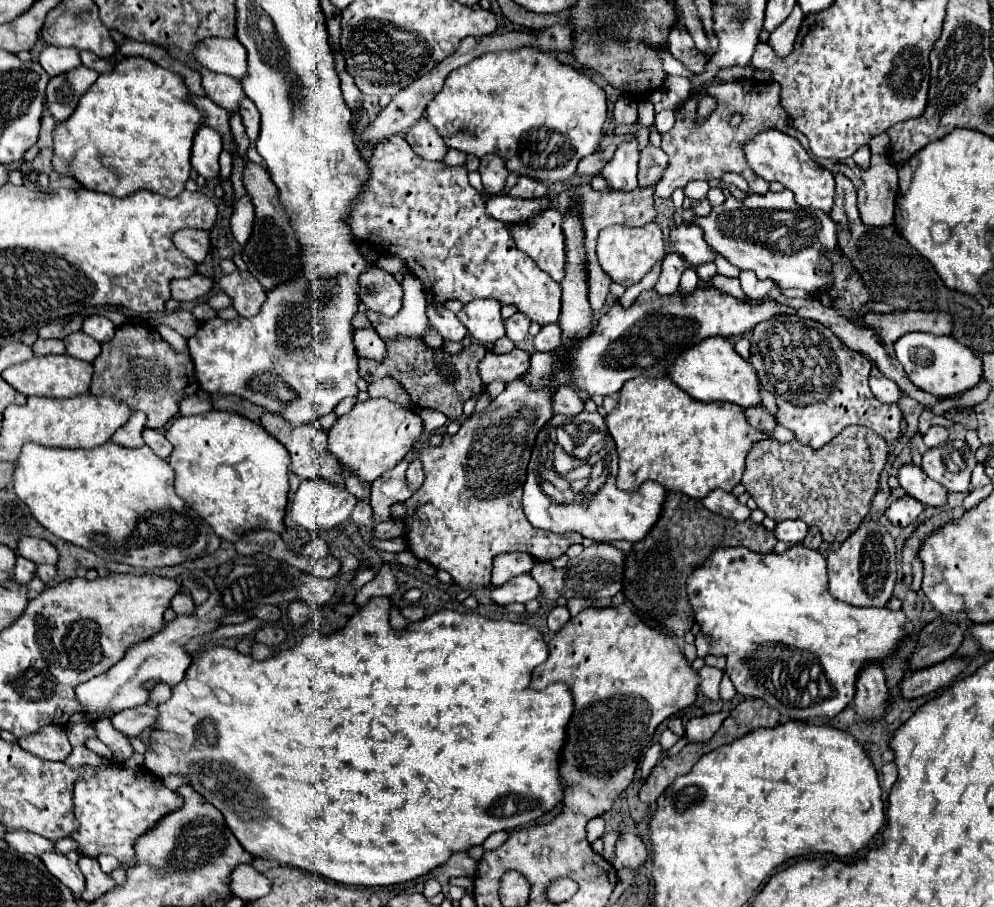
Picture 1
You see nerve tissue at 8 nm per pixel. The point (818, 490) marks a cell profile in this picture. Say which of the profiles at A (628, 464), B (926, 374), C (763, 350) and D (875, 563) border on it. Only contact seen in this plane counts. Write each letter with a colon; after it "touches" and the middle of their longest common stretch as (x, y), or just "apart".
A: touches (747, 455)
B: apart
C: touches (839, 433)
D: touches (855, 529)

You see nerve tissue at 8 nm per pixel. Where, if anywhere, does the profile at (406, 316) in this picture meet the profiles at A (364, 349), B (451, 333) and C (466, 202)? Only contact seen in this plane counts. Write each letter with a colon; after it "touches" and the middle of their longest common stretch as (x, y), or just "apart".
A: touches (379, 335)
B: touches (427, 315)
C: touches (420, 284)

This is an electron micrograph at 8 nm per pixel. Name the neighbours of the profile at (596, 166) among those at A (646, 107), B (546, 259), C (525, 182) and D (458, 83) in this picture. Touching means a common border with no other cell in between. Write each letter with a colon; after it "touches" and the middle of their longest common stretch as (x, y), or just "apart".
A: apart
B: apart
C: apart
D: touches (584, 157)

